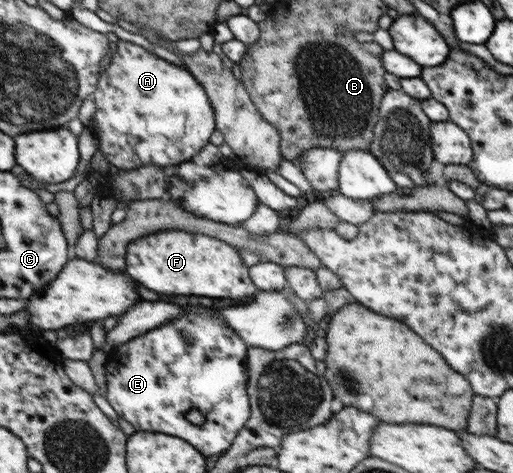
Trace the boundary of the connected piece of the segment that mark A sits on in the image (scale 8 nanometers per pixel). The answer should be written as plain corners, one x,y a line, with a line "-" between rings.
125,40
116,42
116,52
100,75
92,99
96,104
92,128
95,137
101,141
99,149
106,155
112,168
122,171
139,169
148,164
172,170
180,163
192,161
193,156
209,144
211,134
217,129
212,103
204,87
188,69

